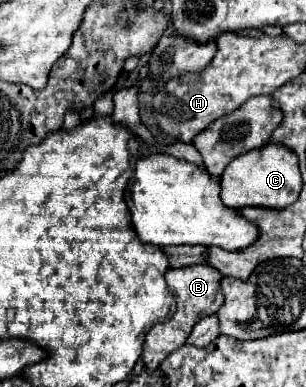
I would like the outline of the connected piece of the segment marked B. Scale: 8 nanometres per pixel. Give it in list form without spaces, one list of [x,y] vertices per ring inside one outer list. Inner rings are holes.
[[[207,263],[189,265],[189,267],[181,267],[181,269],[167,269],[165,281],[167,281],[171,295],[177,301],[177,311],[169,321],[153,325],[153,329],[147,333],[145,345],[143,345],[143,355],[141,355],[147,371],[155,371],[157,365],[161,365],[161,361],[169,353],[173,353],[175,349],[185,345],[187,335],[191,333],[193,325],[199,319],[203,319],[207,315],[215,315],[219,311],[219,307],[223,305],[223,295],[219,291],[219,279],[221,279],[221,275]]]

